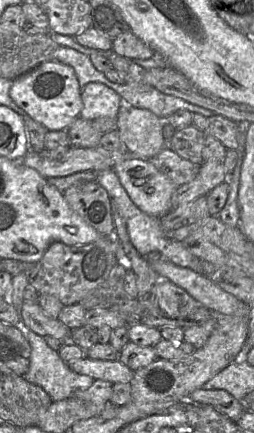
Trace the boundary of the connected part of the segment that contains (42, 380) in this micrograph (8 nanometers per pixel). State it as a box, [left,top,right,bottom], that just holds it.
[22,328,93,402]

